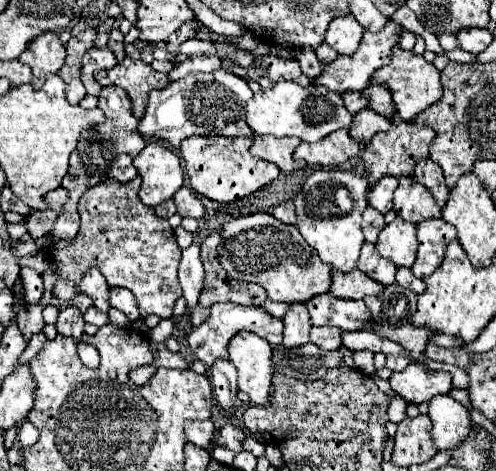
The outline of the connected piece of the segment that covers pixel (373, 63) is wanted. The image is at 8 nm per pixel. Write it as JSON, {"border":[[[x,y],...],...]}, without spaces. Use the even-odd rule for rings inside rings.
{"border":[[[389,20],[389,22],[385,24],[385,28],[379,30],[379,32],[369,32],[369,30],[367,30],[367,32],[363,34],[363,40],[361,40],[357,52],[351,54],[351,56],[339,56],[335,62],[325,64],[325,66],[323,66],[323,74],[317,76],[317,78],[313,80],[313,84],[325,86],[327,90],[339,92],[339,94],[343,94],[345,90],[363,90],[363,88],[367,88],[367,84],[371,82],[373,72],[379,70],[381,66],[385,66],[385,64],[391,60],[391,58],[389,58],[389,56],[391,56],[391,50],[393,50],[393,46],[399,44],[401,32],[403,32],[403,26],[401,26],[399,22],[395,22],[395,20]]]}

